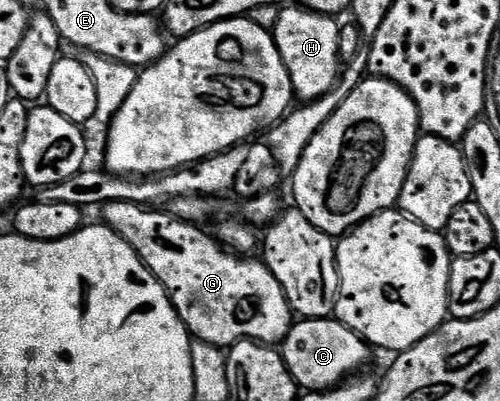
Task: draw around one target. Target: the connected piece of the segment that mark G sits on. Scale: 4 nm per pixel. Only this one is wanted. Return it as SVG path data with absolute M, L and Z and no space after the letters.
M117 201L101 206L100 213L104 224L124 238L128 247L132 247L132 251L140 255L148 271L156 275L191 338L219 347L229 347L241 341L258 341L261 345L274 347L289 335L296 314L284 295L284 287L280 287L276 275L272 275L265 260L250 261L254 259L227 251L211 234L210 238L202 230L205 228L193 221L181 221L169 211L155 211L145 205Z

